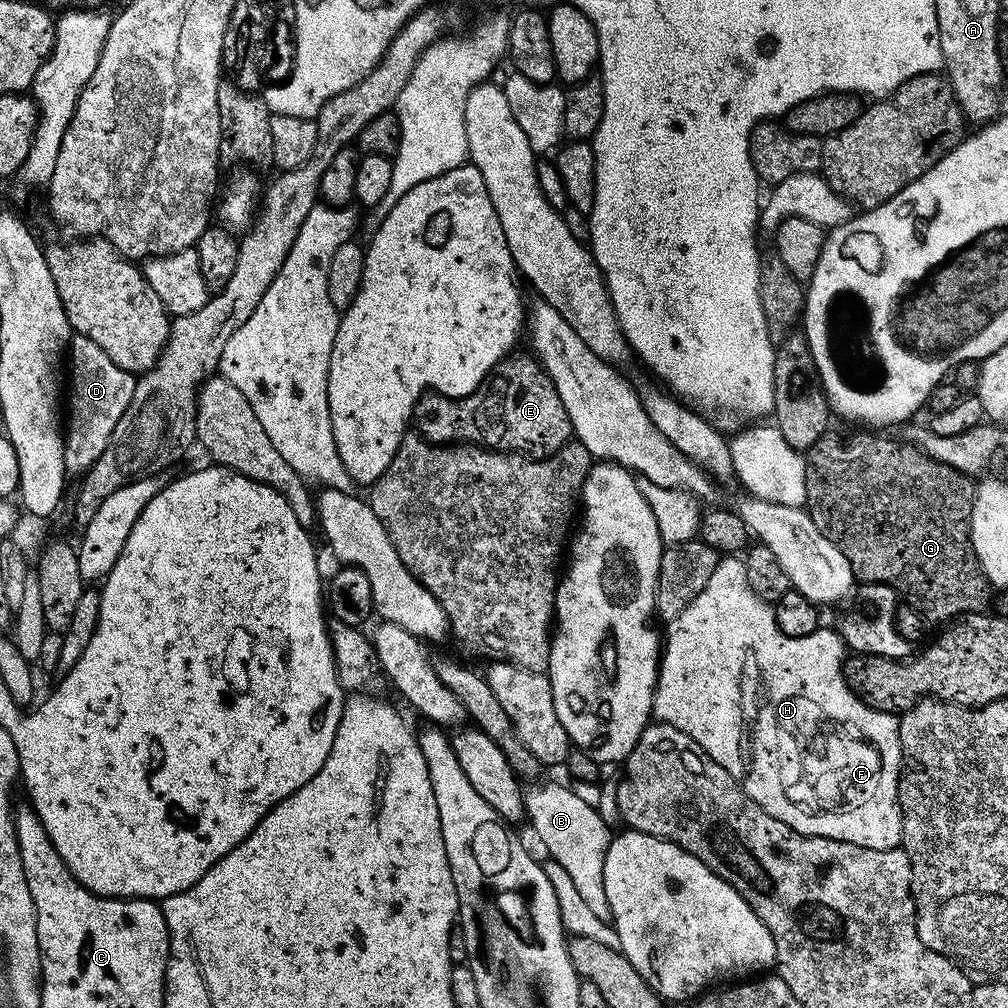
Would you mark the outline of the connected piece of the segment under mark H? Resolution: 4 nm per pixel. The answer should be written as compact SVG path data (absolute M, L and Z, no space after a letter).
M728 554L723 558L717 559L714 566L714 574L710 574L710 582L706 582L706 586L702 590L702 594L698 594L698 598L694 598L694 602L690 606L686 606L678 614L678 618L674 618L668 625L668 636L663 637L662 651L660 653L660 670L656 673L656 693L652 699L652 711L655 719L661 724L669 724L678 730L682 730L682 734L690 734L690 738L694 738L694 742L698 742L698 746L702 746L702 750L706 750L706 754L710 754L710 758L714 762L718 762L718 766L722 766L722 770L726 770L732 777L740 783L744 793L751 798L758 806L762 806L762 810L766 810L766 814L770 814L774 818L778 818L778 822L786 822L786 826L790 826L794 830L798 830L798 834L803 836L821 836L822 838L830 838L831 840L841 840L842 842L850 842L857 844L863 848L870 850L878 850L879 852L887 852L889 848L895 848L901 843L904 835L904 818L900 815L900 803L898 802L898 790L878 790L878 800L862 800L862 808L852 812L852 814L832 814L826 818L814 816L814 808L810 804L810 790L804 788L804 814L794 808L790 802L776 802L774 804L774 790L776 790L776 778L802 754L808 752L808 746L818 738L820 730L824 728L824 724L828 724L828 728L832 728L832 732L840 732L844 738L848 738L850 742L854 740L856 732L866 732L870 736L870 742L876 742L878 748L882 750L886 762L890 762L890 768L894 768L894 780L900 780L902 771L902 757L900 754L900 721L893 713L878 712L870 707L865 700L861 700L855 692L852 691L846 679L846 664L844 668L844 652L846 653L846 645L844 639L841 638L839 631L828 629L828 626L822 626L814 634L810 634L806 638L790 638L784 636L782 630L776 621L775 607L769 601L758 598L758 594L754 594L754 590L750 590L750 582L746 582L746 566L743 559L737 558L735 555Z

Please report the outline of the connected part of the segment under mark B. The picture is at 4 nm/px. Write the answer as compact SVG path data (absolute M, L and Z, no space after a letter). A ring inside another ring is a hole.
M534 782L524 793L524 808L528 822L531 822L535 834L538 836L546 853L558 862L573 879L574 887L579 891L582 899L589 905L602 921L610 922L612 911L606 900L605 890L605 858L613 837L607 822L598 814L596 808L574 794L569 785L558 782L548 782L544 785Z

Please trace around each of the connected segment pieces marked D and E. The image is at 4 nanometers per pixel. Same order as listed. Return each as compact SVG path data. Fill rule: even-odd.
M73 335L71 337L70 343L66 349L66 364L72 367L72 381L67 381L66 384L66 404L68 400L68 420L66 416L66 423L62 428L62 435L64 438L64 471L69 477L76 476L75 478L83 477L84 473L89 472L94 466L94 462L98 462L98 458L102 458L102 454L106 450L106 446L110 442L110 434L114 430L114 426L118 426L118 418L122 418L122 414L126 414L126 406L130 406L130 398L134 394L134 386L136 385L137 377L131 372L127 372L124 369L120 369L106 356L105 351L97 345L97 343L92 342L90 338L86 338L80 335Z
M509 354L493 366L480 387L468 396L444 396L441 392L431 390L425 392L418 398L412 411L415 431L432 444L474 444L494 452L519 452L521 456L533 458L553 456L561 446L573 439L566 406L562 406L552 379L545 374L535 355L516 355Z

